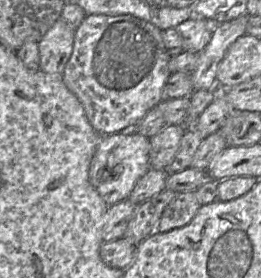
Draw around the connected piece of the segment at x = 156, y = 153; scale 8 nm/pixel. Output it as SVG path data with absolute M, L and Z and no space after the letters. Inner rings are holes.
M166 125L149 138L151 169L163 170L172 163L186 129L184 125Z

